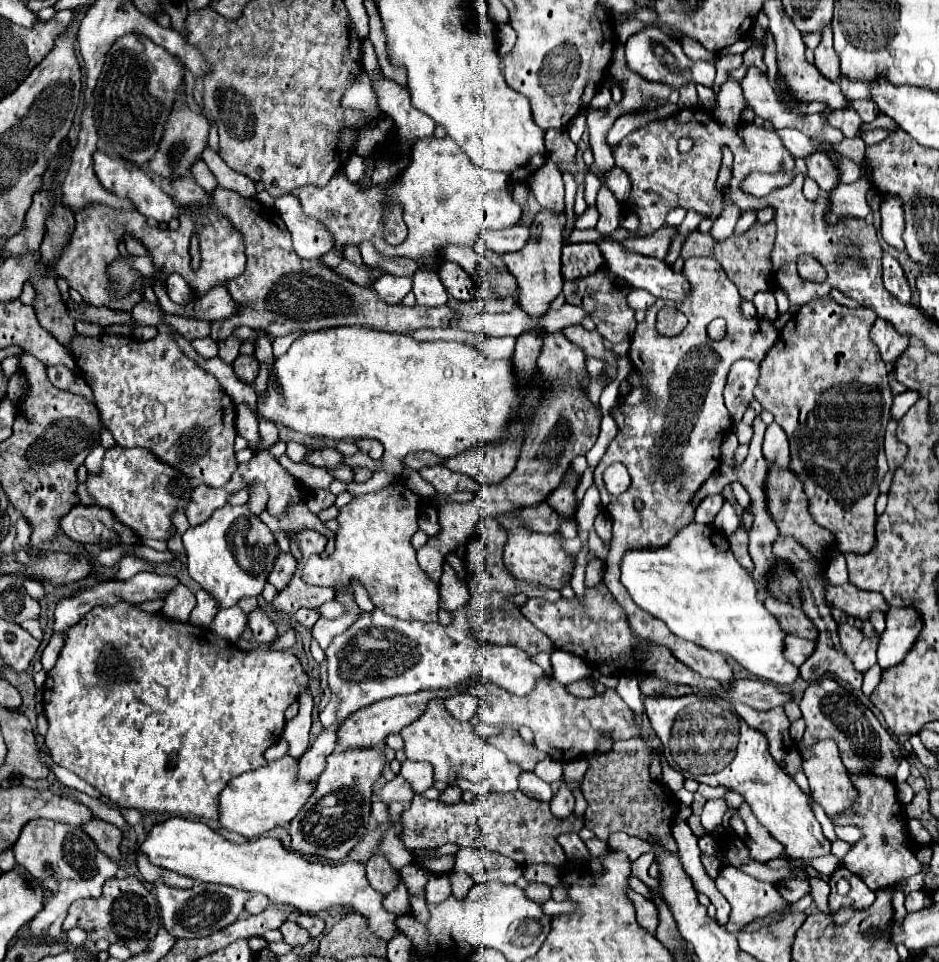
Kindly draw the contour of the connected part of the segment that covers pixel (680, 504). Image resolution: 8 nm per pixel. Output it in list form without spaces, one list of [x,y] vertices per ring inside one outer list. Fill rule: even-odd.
[[[691,257],[683,265],[683,275],[691,283],[691,295],[683,303],[667,303],[665,299],[657,299],[657,303],[647,309],[645,323],[637,325],[631,339],[629,359],[633,361],[633,367],[641,371],[651,401],[639,405],[617,401],[617,405],[611,409],[611,415],[617,423],[617,435],[609,443],[607,453],[595,469],[595,483],[601,491],[601,507],[613,523],[611,551],[605,559],[607,571],[603,581],[611,589],[613,597],[625,607],[629,623],[639,639],[669,647],[671,653],[689,669],[703,677],[715,677],[727,685],[733,675],[723,655],[711,653],[705,647],[671,635],[663,621],[647,615],[647,611],[631,603],[627,589],[619,581],[619,561],[627,549],[661,547],[677,533],[679,527],[693,521],[695,511],[689,507],[689,501],[707,481],[707,477],[719,467],[719,447],[725,433],[731,429],[731,417],[723,403],[727,371],[739,359],[751,359],[759,365],[779,337],[779,331],[771,321],[767,321],[767,325],[761,329],[759,321],[745,319],[741,315],[739,291],[735,291],[735,283],[727,279],[727,273],[719,267],[719,263],[715,263],[715,259]],[[665,305],[683,311],[689,319],[687,327],[677,337],[663,337],[655,329],[655,315]],[[717,317],[727,321],[727,333],[721,341],[713,341],[707,335],[707,325]],[[615,461],[621,461],[631,475],[629,489],[619,497],[611,495],[603,483],[603,471]],[[637,499],[645,503],[643,511],[635,511]]]

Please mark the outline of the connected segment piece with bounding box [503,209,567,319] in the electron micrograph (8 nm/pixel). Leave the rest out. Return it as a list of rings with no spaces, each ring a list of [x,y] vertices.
[[[543,209],[535,215],[531,223],[531,239],[527,239],[525,247],[517,253],[505,253],[503,261],[507,263],[509,271],[517,279],[519,287],[519,307],[525,311],[531,319],[541,319],[551,301],[561,293],[563,277],[561,277],[561,249],[563,249],[563,233],[567,223],[567,211],[557,209]]]

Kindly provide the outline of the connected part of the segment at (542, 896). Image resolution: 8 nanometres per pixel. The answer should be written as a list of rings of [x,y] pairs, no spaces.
[[[531,883],[527,889],[525,889],[527,897],[529,899],[535,899],[535,901],[541,901],[545,903],[547,899],[551,899],[551,887],[543,885],[543,883]]]

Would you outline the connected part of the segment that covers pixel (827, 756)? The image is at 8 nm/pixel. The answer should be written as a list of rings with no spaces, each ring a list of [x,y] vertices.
[[[825,739],[823,743],[817,743],[817,745],[809,747],[807,751],[803,751],[803,771],[809,779],[813,801],[819,803],[831,819],[839,817],[845,811],[853,811],[855,801],[857,801],[857,789],[851,781],[849,769],[839,759],[839,751],[837,751],[833,739]]]

